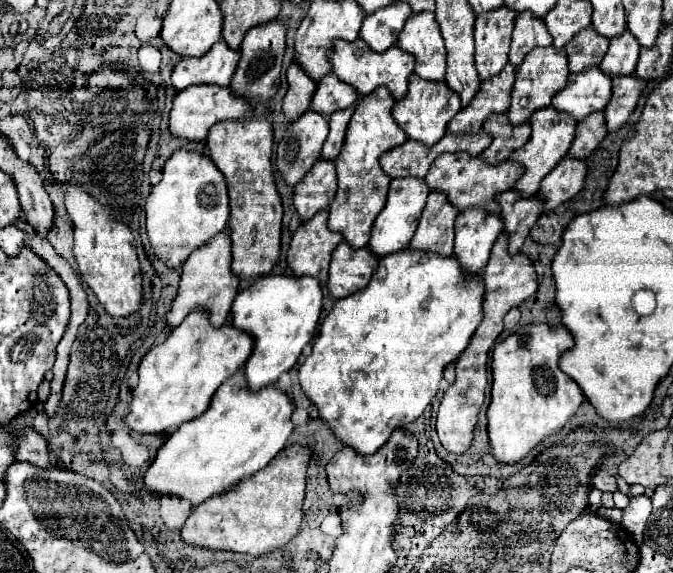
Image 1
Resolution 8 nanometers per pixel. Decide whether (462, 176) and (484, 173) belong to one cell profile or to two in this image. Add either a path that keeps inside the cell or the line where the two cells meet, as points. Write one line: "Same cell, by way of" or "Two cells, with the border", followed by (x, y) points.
Same cell, by way of (473, 178)

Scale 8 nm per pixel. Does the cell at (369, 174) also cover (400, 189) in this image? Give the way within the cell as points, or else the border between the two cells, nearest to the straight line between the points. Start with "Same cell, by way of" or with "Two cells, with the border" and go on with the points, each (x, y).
Two cells, with the border (368, 246), (373, 223), (375, 223), (379, 213), (385, 208), (392, 180)

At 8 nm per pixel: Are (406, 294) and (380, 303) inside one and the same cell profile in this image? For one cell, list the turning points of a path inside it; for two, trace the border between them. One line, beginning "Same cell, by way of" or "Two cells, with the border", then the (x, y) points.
Same cell, by way of (395, 306)

